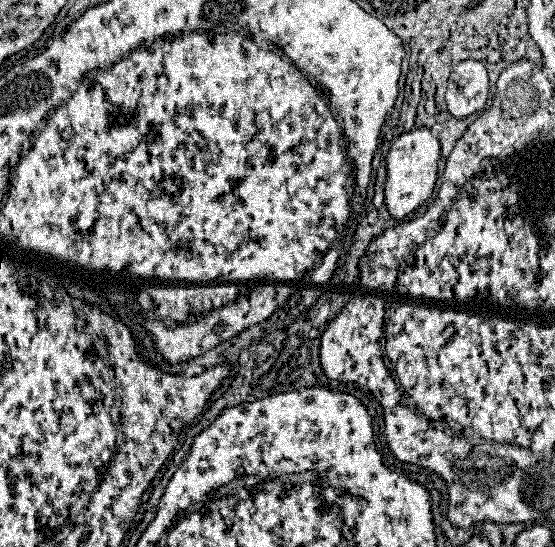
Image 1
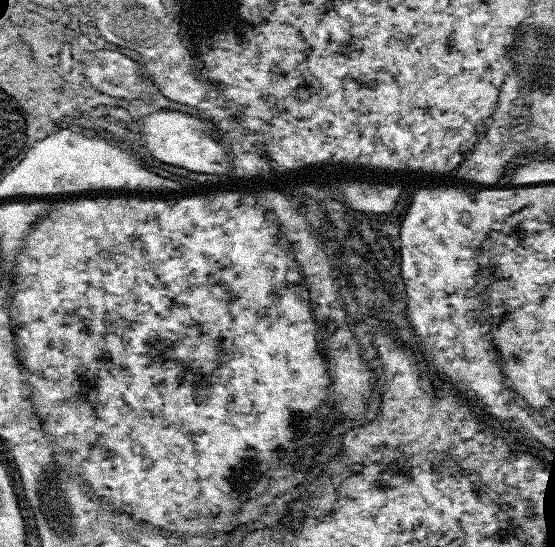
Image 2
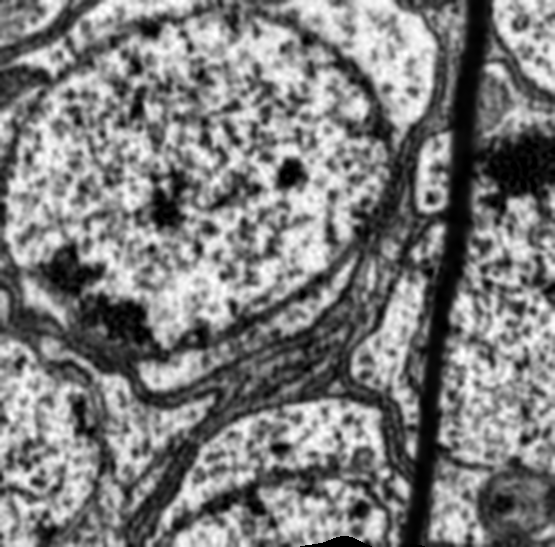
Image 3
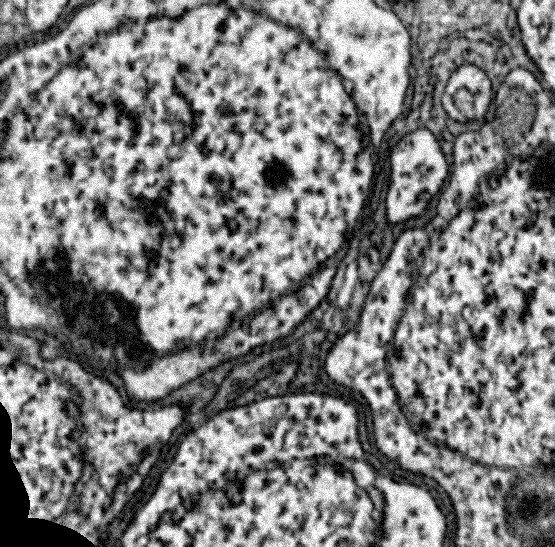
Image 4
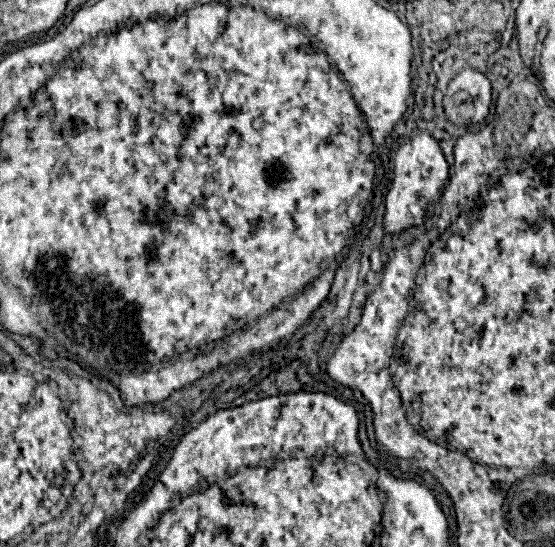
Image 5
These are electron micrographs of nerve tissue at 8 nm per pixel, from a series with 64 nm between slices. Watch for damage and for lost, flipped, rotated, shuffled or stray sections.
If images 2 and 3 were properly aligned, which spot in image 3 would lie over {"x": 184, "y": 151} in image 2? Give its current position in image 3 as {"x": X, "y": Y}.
{"x": 435, "y": 165}

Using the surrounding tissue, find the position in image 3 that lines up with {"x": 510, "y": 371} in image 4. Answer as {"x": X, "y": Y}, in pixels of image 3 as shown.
{"x": 492, "y": 369}

